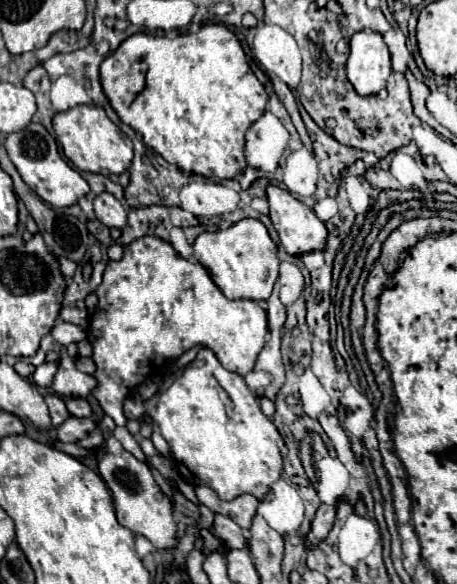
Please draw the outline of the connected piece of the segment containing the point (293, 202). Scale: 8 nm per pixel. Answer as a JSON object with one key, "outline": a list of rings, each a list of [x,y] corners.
{"outline":[[[269,184],[267,186],[267,202],[269,202],[269,218],[279,234],[279,240],[285,248],[287,254],[291,256],[301,256],[305,252],[311,252],[311,250],[323,250],[325,248],[325,242],[327,242],[327,228],[325,224],[315,216],[315,212],[305,206],[301,200],[293,198],[285,188],[281,186],[273,186]]]}

